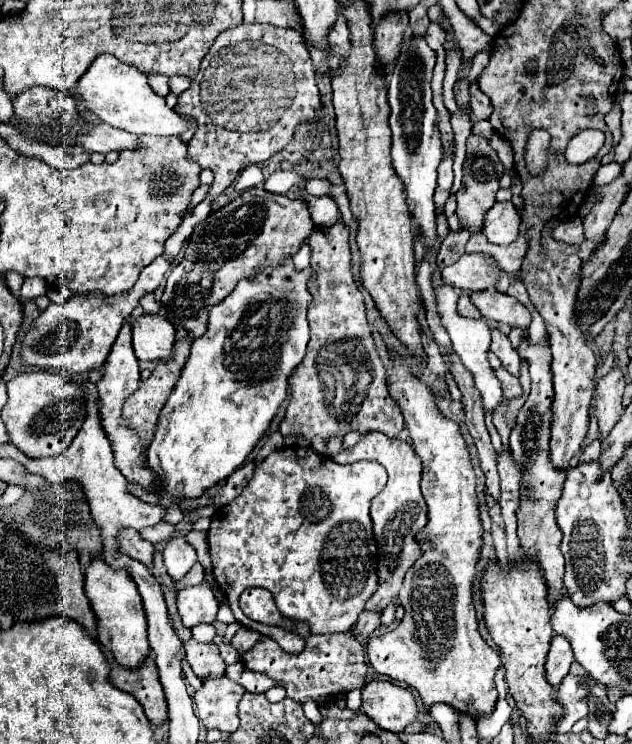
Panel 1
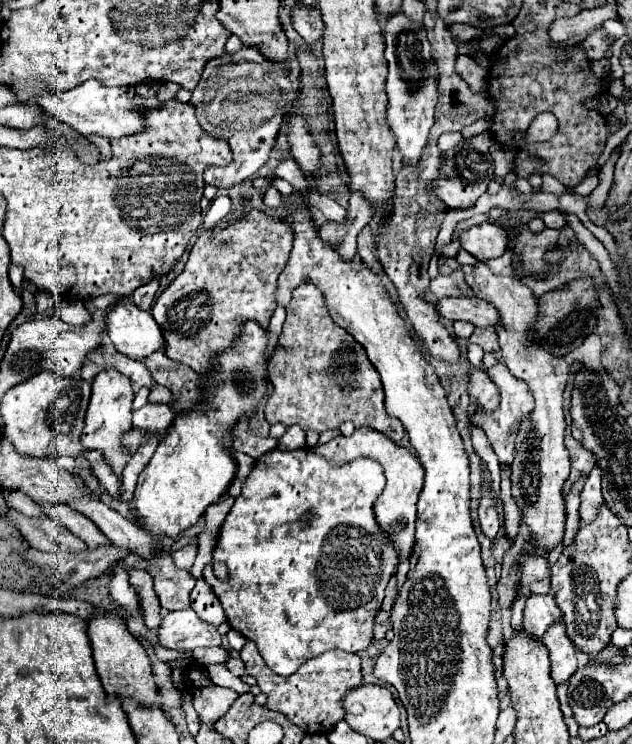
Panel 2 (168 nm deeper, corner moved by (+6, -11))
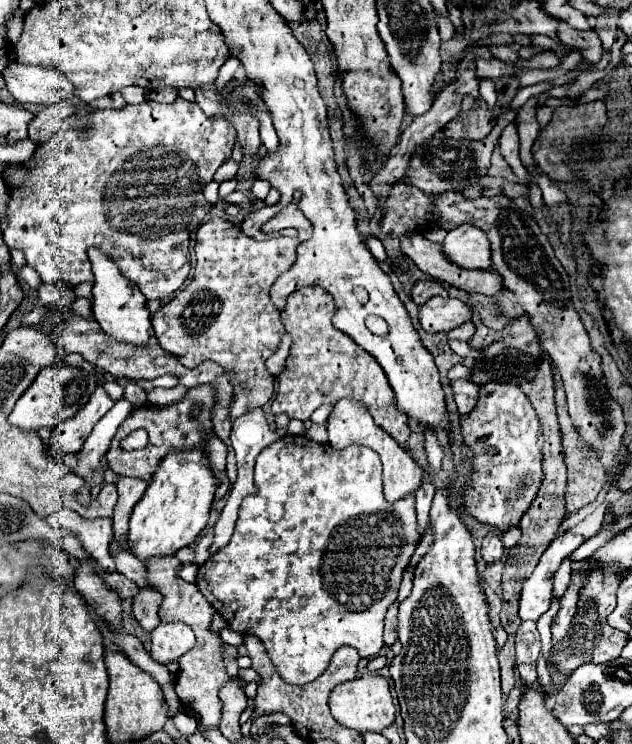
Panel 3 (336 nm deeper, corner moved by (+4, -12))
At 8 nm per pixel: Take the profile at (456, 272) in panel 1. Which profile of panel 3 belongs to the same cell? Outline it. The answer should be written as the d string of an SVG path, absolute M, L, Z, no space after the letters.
M421 278L421 280L417 280L417 282L413 284L413 288L411 288L411 298L413 298L413 302L415 302L417 306L425 304L427 298L437 296L437 294L443 296L443 298L449 296L447 290L445 290L437 280L431 280L431 278Z

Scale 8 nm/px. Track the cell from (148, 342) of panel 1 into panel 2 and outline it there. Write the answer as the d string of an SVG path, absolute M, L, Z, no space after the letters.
M119 301L117 305L111 307L111 313L109 313L109 339L113 341L115 349L129 357L129 359L135 359L135 361L143 361L147 359L151 353L163 349L165 345L165 339L163 339L163 333L161 329L157 327L153 315L149 311L141 311L137 309L131 301Z

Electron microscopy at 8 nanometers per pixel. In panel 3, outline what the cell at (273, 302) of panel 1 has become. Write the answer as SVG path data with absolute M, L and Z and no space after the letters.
M203 450L169 452L159 464L145 496L135 506L129 520L127 550L147 562L155 556L169 556L191 546L207 526L209 510L215 498L217 478L209 466L209 456Z

